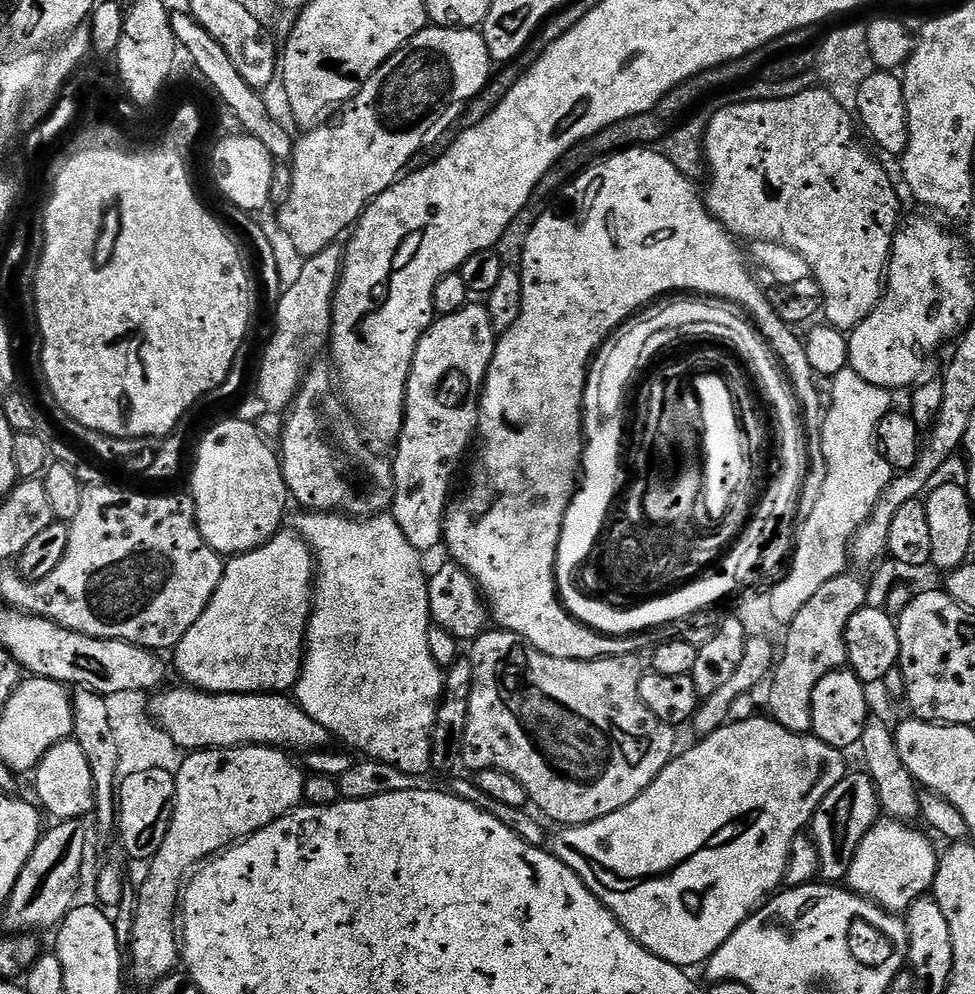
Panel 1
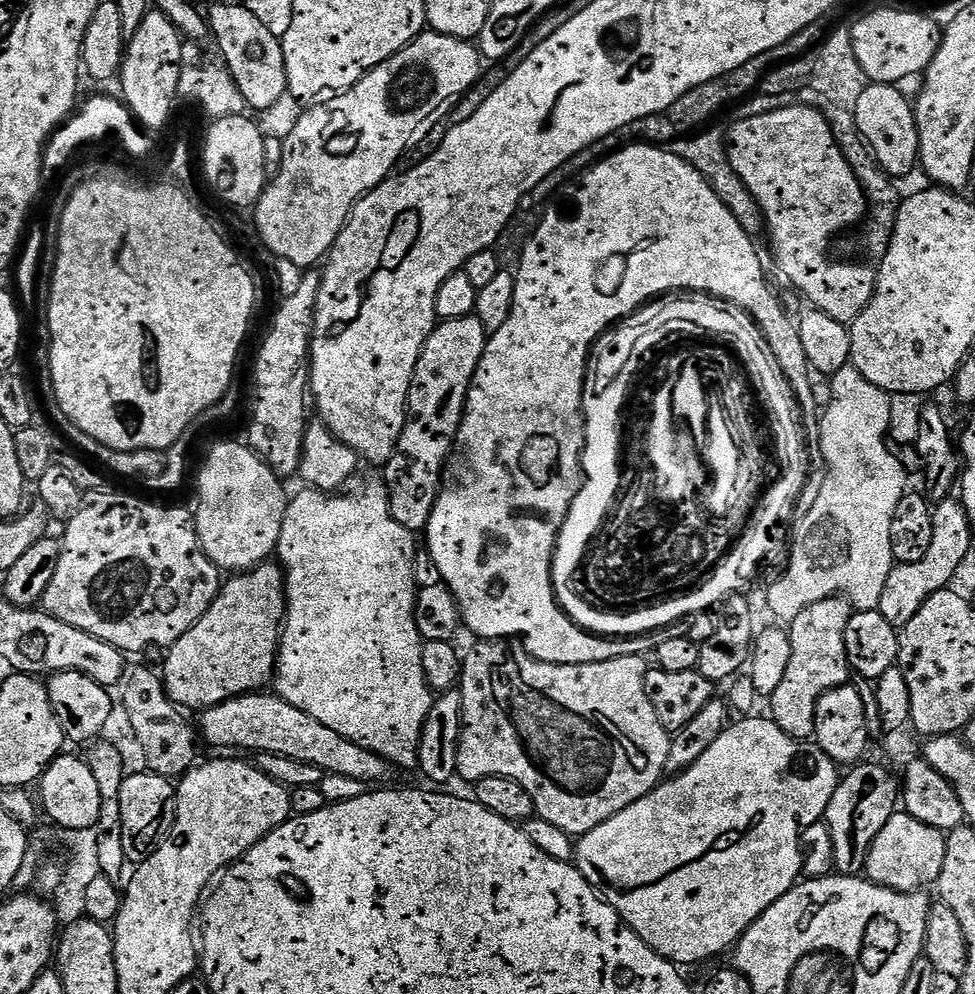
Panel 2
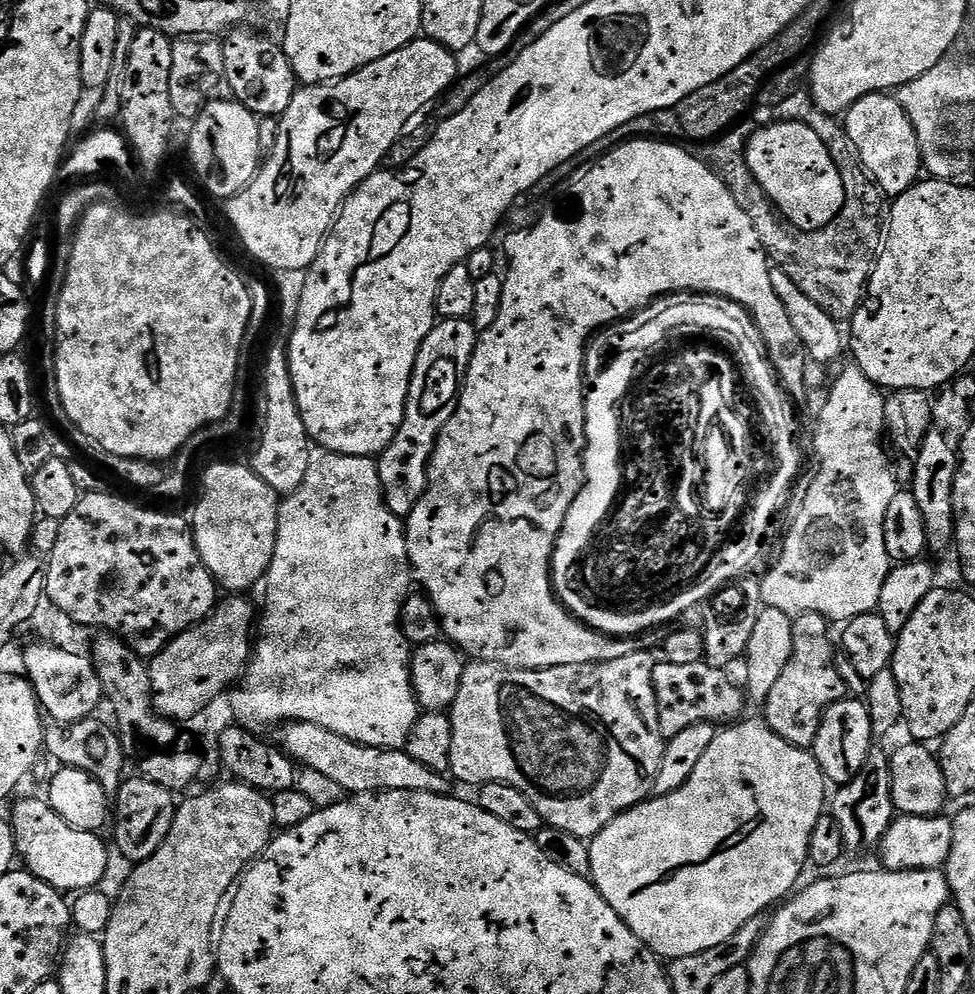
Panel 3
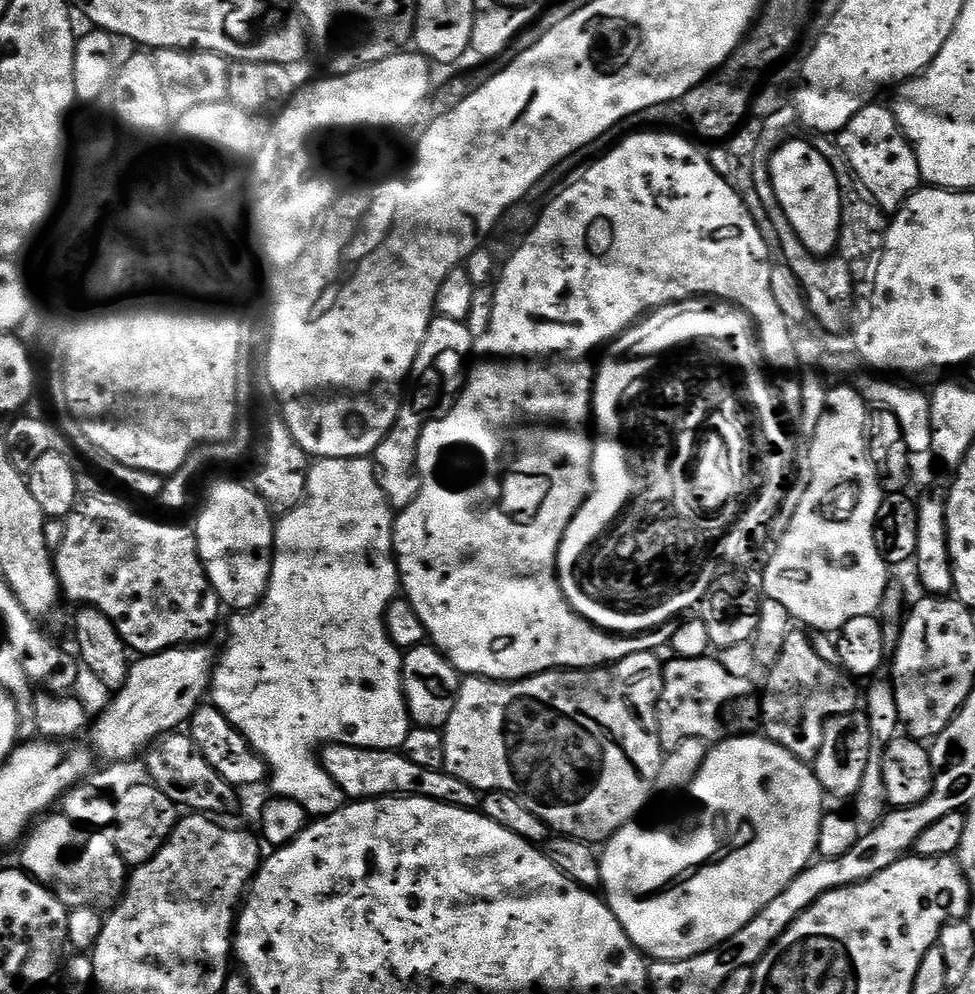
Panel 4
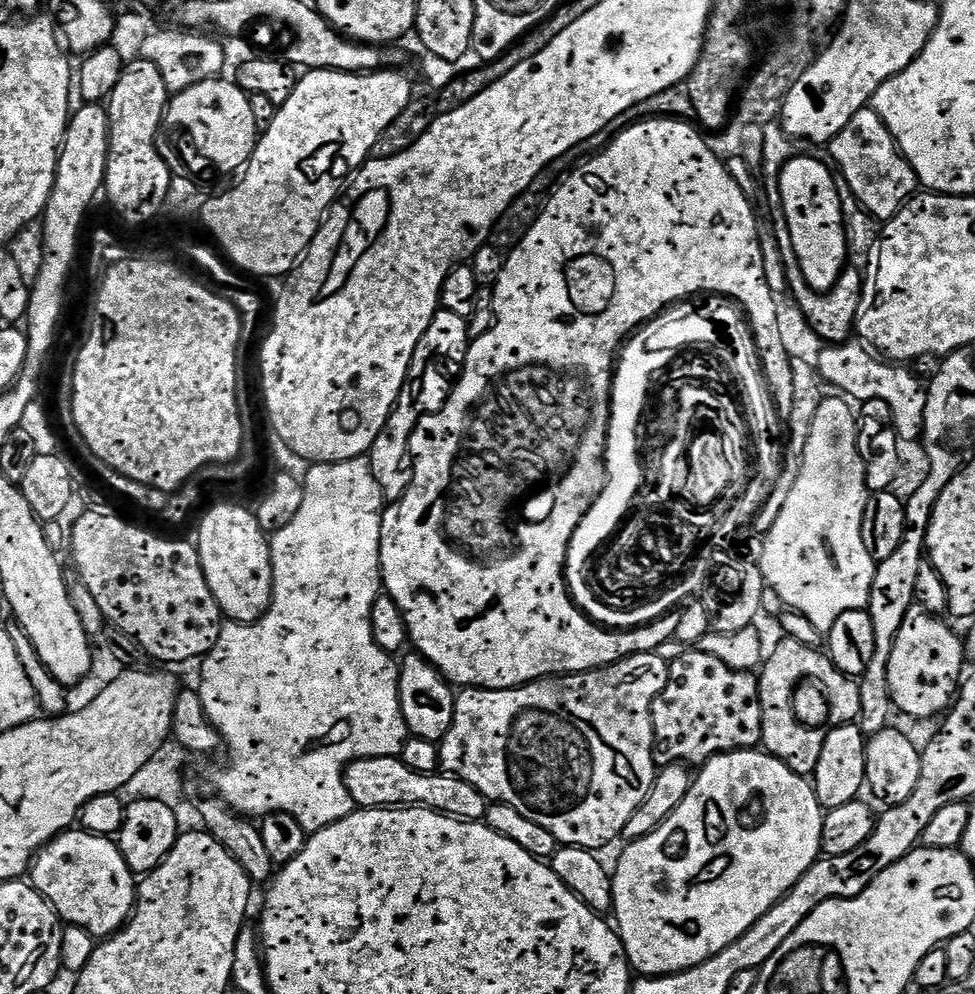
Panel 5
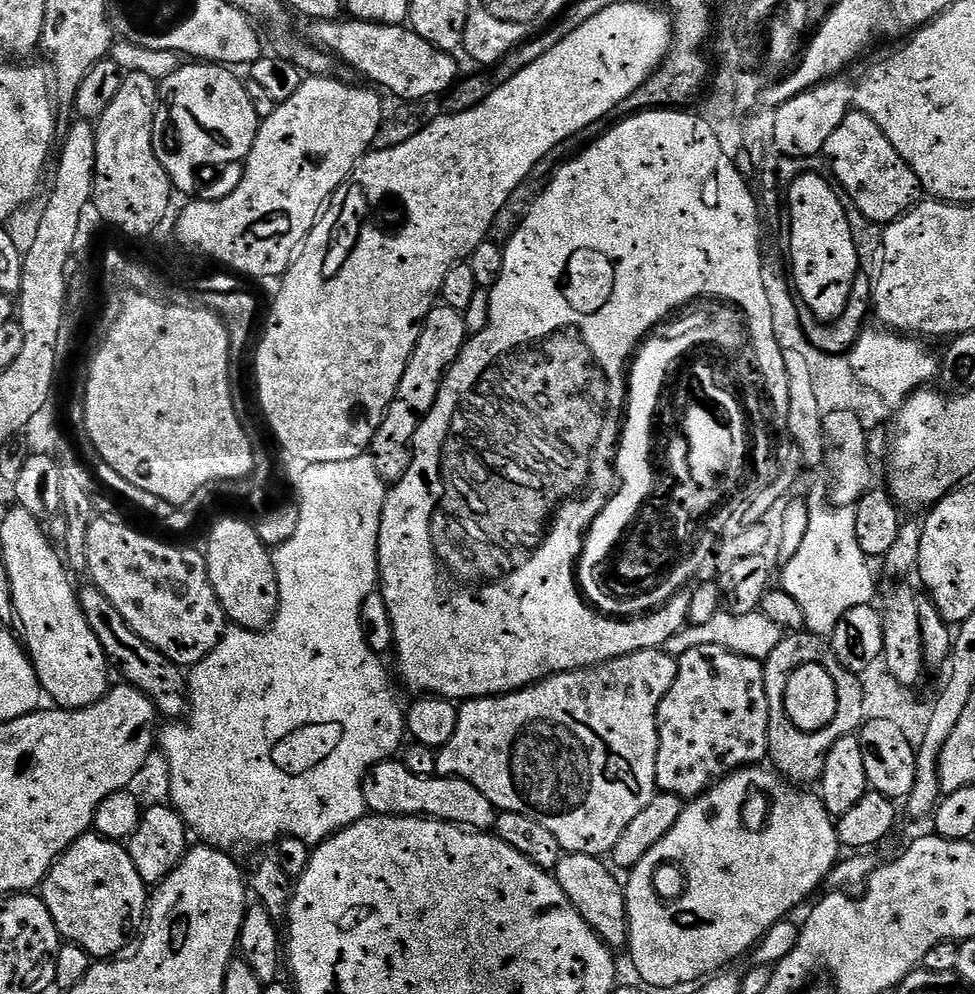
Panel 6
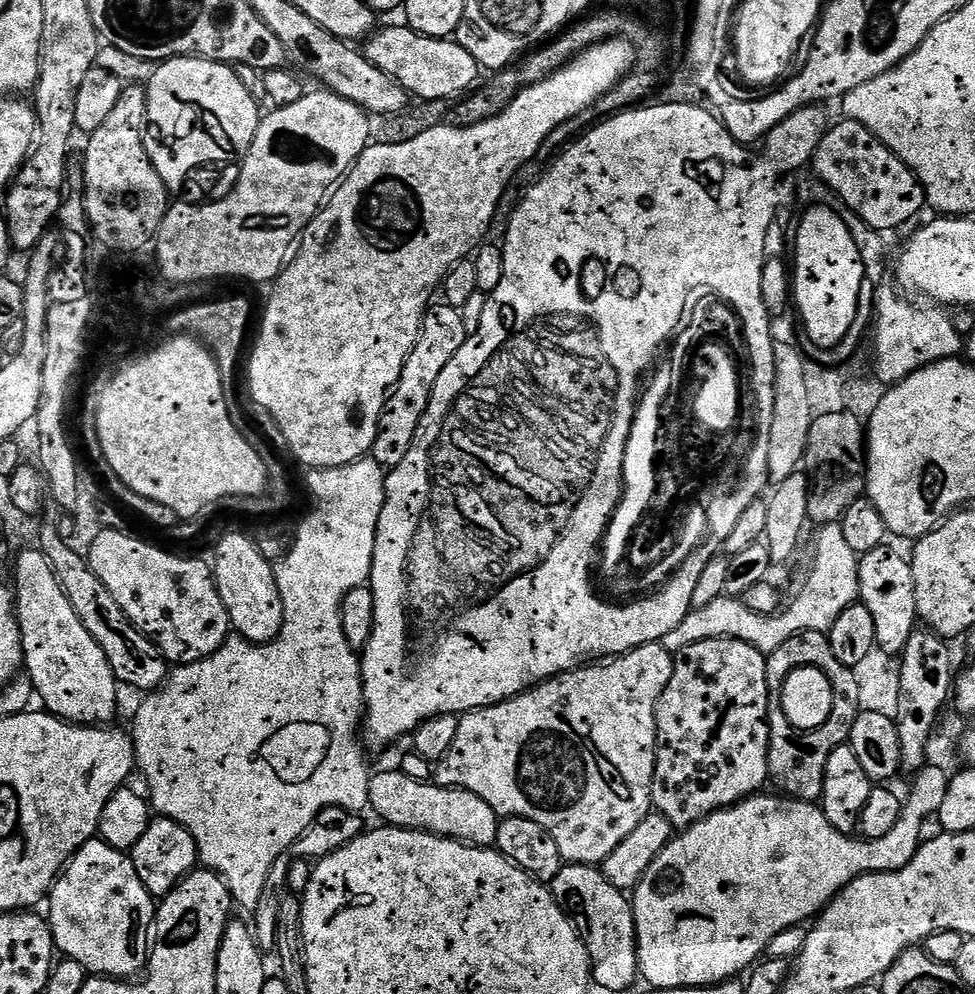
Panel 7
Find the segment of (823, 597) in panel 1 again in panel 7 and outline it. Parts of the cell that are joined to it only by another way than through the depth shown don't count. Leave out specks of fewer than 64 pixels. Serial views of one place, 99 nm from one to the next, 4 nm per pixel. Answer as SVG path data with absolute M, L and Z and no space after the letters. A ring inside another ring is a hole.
M797 632L778 650L768 656L768 775L771 783L777 784L785 797L793 800L816 802L824 795L826 782L826 762L830 762L830 754L838 746L849 743L852 727L862 709L858 700L858 678L854 678L852 669L847 668L838 658L834 658L834 650L830 646L827 635L822 632ZM800 667L817 667L829 676L833 684L833 712L829 720L817 729L809 732L796 729L787 720L783 712L782 694L787 676Z

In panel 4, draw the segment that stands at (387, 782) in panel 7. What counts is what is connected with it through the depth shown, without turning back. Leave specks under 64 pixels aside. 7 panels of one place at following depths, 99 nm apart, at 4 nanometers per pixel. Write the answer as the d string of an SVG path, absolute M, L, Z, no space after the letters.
M325 744L319 757L326 774L330 774L330 778L334 778L335 784L343 790L345 797L353 801L379 800L381 796L425 796L459 808L475 809L478 804L476 789L462 782L462 778L454 778L443 770L426 770L410 762L410 758L406 758L400 750L383 752L345 744Z

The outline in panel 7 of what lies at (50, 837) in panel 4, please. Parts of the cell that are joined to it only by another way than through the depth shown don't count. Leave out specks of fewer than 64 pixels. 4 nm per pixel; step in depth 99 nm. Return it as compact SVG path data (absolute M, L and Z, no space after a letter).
M99 838L88 840L57 876L47 904L46 919L52 927L52 940L61 957L80 963L96 978L136 978L147 969L158 904L146 890L142 878L138 878L138 870L134 870L129 853L120 852Z

